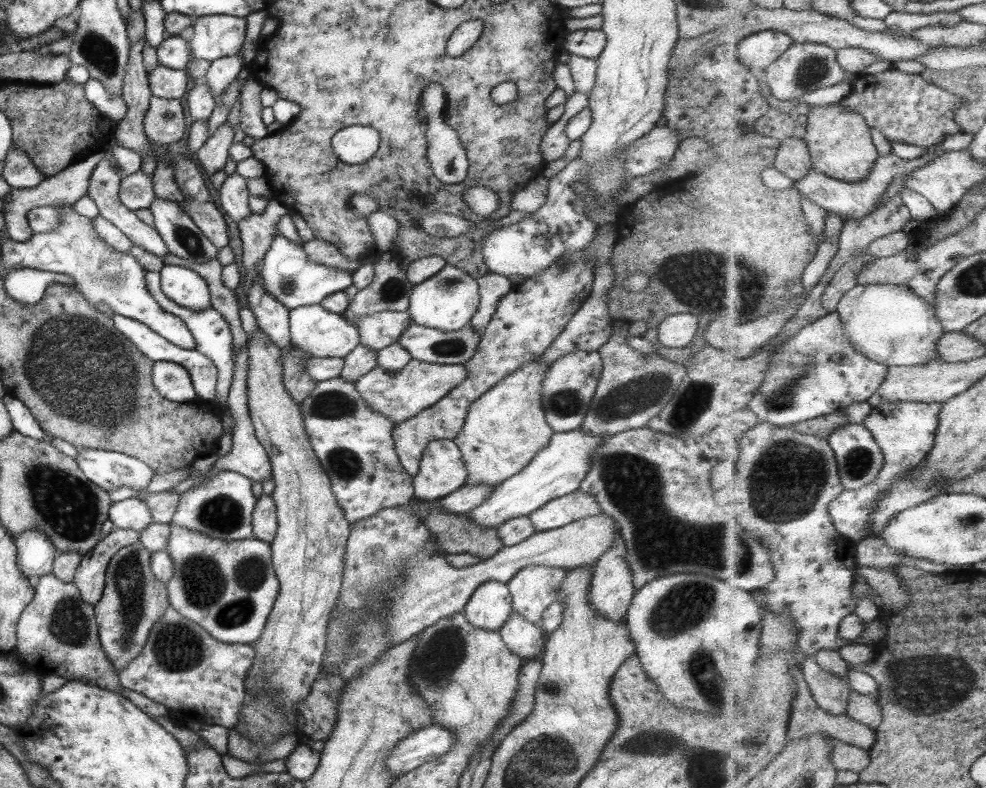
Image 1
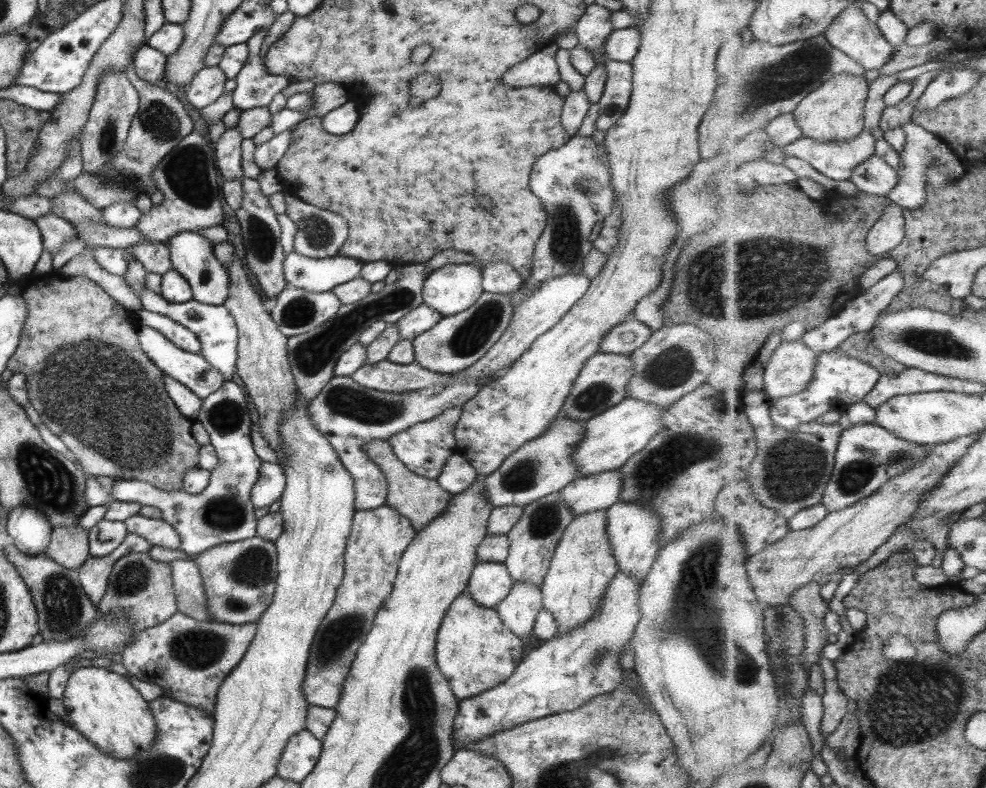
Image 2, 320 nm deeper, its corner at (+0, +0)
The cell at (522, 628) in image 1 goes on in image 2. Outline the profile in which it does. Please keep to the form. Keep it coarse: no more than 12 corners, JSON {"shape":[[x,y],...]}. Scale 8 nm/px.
{"shape":[[512,581],[494,608],[515,636],[527,640],[542,609],[540,587]]}

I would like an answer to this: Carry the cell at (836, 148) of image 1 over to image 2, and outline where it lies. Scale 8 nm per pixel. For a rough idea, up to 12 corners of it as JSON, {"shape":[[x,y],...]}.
{"shape":[[836,74],[794,110],[804,136],[866,130],[870,83]]}

